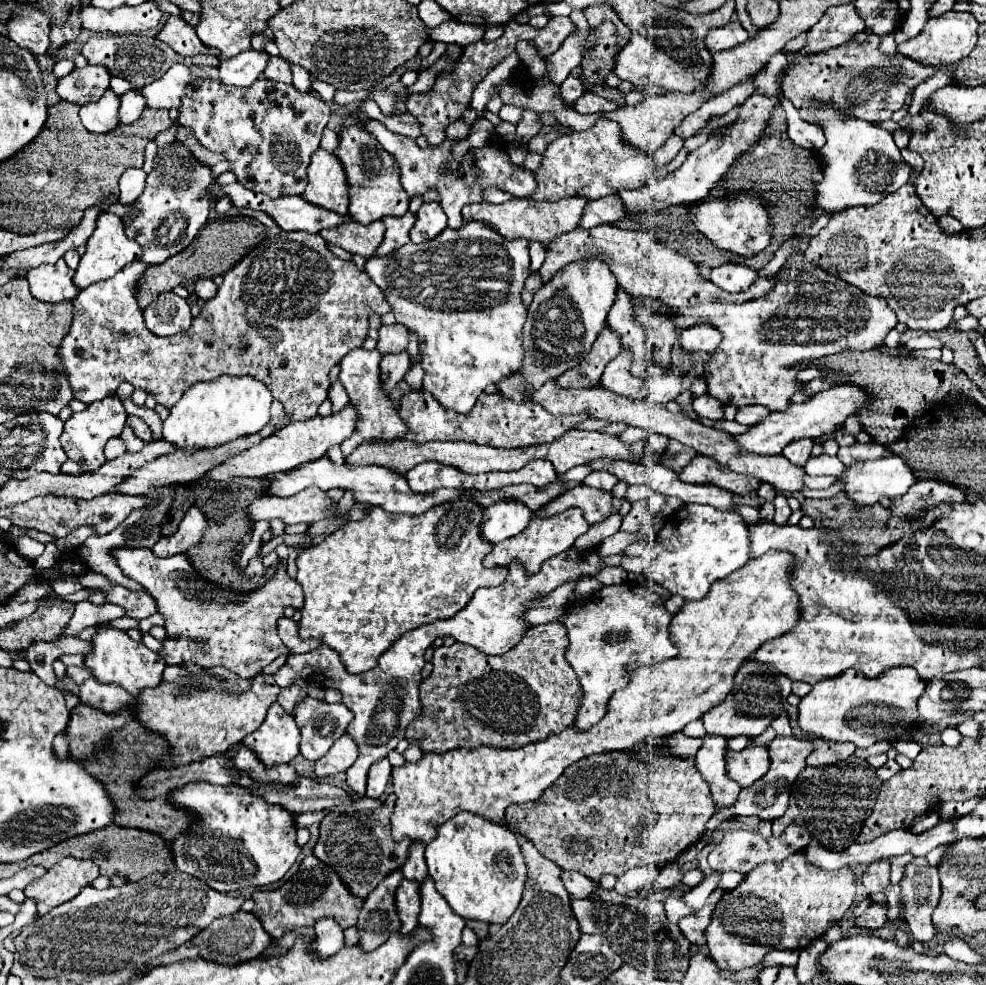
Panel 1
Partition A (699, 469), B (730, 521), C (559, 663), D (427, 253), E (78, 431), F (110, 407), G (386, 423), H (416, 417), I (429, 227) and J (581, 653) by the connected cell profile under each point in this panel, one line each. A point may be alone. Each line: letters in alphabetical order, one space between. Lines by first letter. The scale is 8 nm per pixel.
A
B
C
D
E F
G
H
I
J

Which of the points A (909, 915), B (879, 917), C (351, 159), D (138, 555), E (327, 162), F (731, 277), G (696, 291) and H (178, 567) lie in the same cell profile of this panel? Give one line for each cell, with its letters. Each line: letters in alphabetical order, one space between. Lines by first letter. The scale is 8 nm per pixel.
A
B
C
D H
E
F
G

